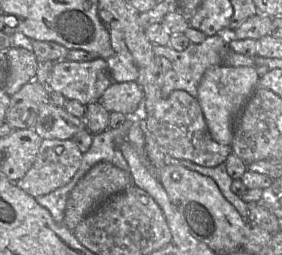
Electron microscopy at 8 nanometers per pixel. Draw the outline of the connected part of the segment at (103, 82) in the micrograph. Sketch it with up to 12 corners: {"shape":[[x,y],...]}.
{"shape":[[56,61],[45,84],[87,106],[113,83],[107,61]]}

